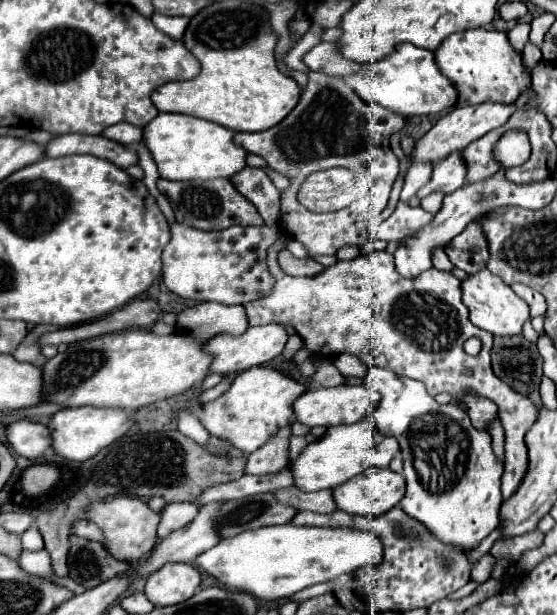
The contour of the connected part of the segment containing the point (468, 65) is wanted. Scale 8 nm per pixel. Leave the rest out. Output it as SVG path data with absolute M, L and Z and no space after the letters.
M479 27L453 33L443 39L435 59L441 73L453 79L459 91L457 105L479 105L485 101L515 103L531 87L531 73L523 65L523 55L511 47L505 31Z

